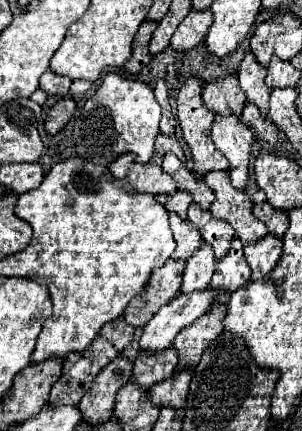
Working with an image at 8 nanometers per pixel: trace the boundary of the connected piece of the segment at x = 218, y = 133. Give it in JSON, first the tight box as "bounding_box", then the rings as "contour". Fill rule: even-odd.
{"bounding_box":[212,113,254,191],"contour":[[[222,113],[214,117],[212,141],[218,151],[230,161],[230,179],[232,185],[240,191],[246,191],[248,183],[248,161],[254,145],[254,133],[232,113]]]}

